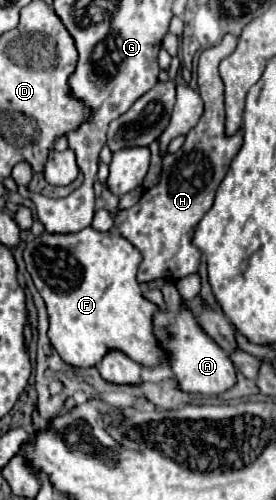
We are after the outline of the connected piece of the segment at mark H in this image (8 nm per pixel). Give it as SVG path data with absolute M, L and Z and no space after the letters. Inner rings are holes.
M227 34L219 44L207 48L199 56L197 84L199 94L205 102L205 112L201 120L189 130L185 144L175 154L163 156L159 184L149 188L135 206L119 210L115 214L115 228L123 238L127 238L143 256L137 272L137 280L181 280L195 274L199 268L201 252L193 246L193 232L205 212L211 208L215 190L219 188L223 176L229 170L231 160L241 148L243 130L233 136L225 136L225 110L223 110L223 80L219 76L219 62L227 58L237 46L237 38ZM165 174L165 176L163 176Z

